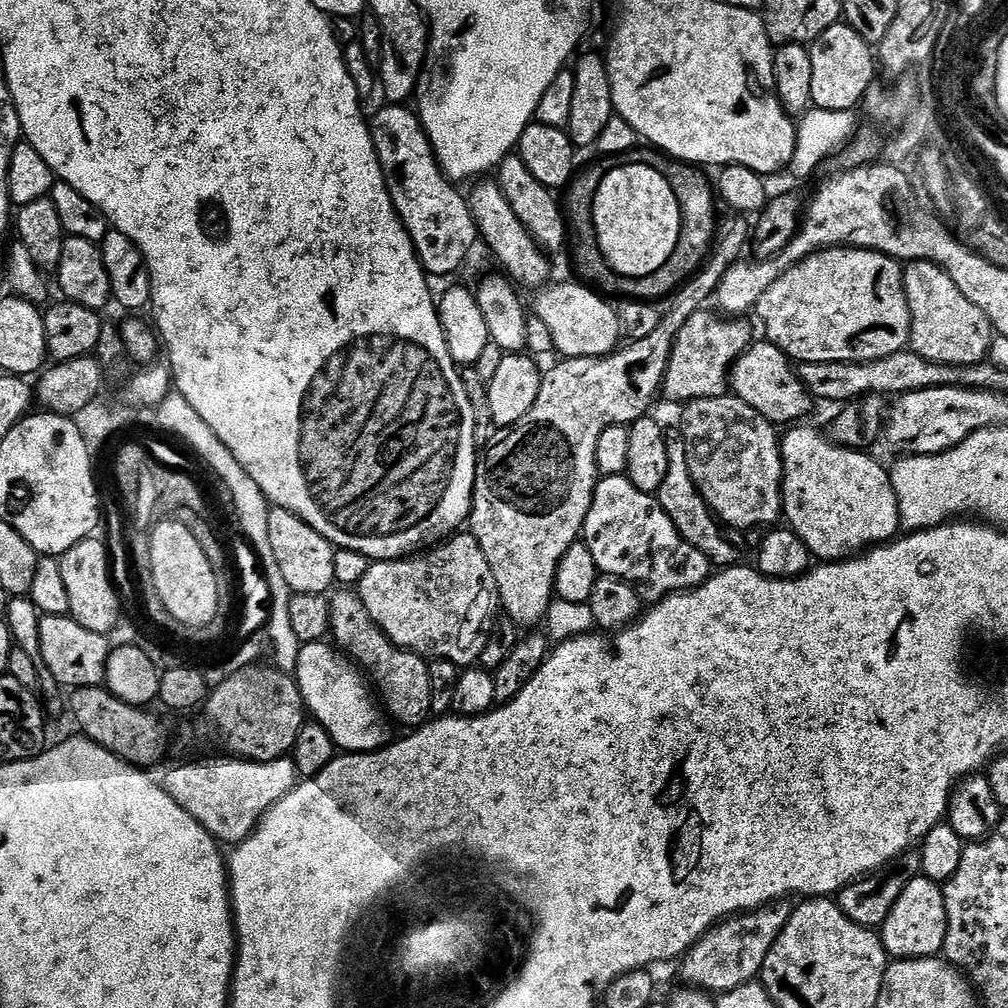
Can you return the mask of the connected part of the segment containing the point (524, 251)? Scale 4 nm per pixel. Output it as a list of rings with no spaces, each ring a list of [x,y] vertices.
[[[484,178],[475,185],[472,196],[467,197],[468,209],[472,211],[472,220],[476,224],[476,230],[481,241],[488,243],[490,251],[496,255],[496,260],[501,264],[503,271],[517,285],[539,289],[549,283],[548,260],[549,257],[532,241],[532,236],[520,222],[514,210],[510,210],[510,204],[502,194],[499,184],[495,179]]]

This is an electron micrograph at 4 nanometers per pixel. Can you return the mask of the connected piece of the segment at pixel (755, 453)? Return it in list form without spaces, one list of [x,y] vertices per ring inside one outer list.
[[[735,394],[718,398],[689,400],[683,405],[680,416],[680,432],[688,469],[700,497],[707,502],[713,516],[721,525],[739,530],[764,528],[775,525],[784,510],[784,459],[780,453],[781,437],[777,425],[770,423],[754,406],[746,406]]]

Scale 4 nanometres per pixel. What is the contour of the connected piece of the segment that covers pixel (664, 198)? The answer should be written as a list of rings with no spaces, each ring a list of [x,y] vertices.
[[[620,164],[615,167],[609,167],[605,171],[602,182],[598,186],[598,194],[594,198],[592,226],[596,234],[596,241],[606,262],[619,276],[649,276],[650,274],[654,274],[654,270],[662,270],[662,266],[666,266],[670,254],[674,254],[674,250],[678,246],[678,238],[680,237],[680,207],[678,206],[678,198],[674,194],[674,190],[670,186],[668,179],[661,172],[654,170],[650,166],[646,166],[645,164]]]

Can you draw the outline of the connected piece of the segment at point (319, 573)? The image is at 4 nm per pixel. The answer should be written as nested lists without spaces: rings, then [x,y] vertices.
[[[273,507],[269,514],[268,528],[270,547],[274,552],[275,561],[286,578],[286,584],[292,594],[314,594],[323,596],[333,591],[337,583],[334,572],[334,558],[337,549],[318,530],[314,530],[302,518],[285,508]]]

